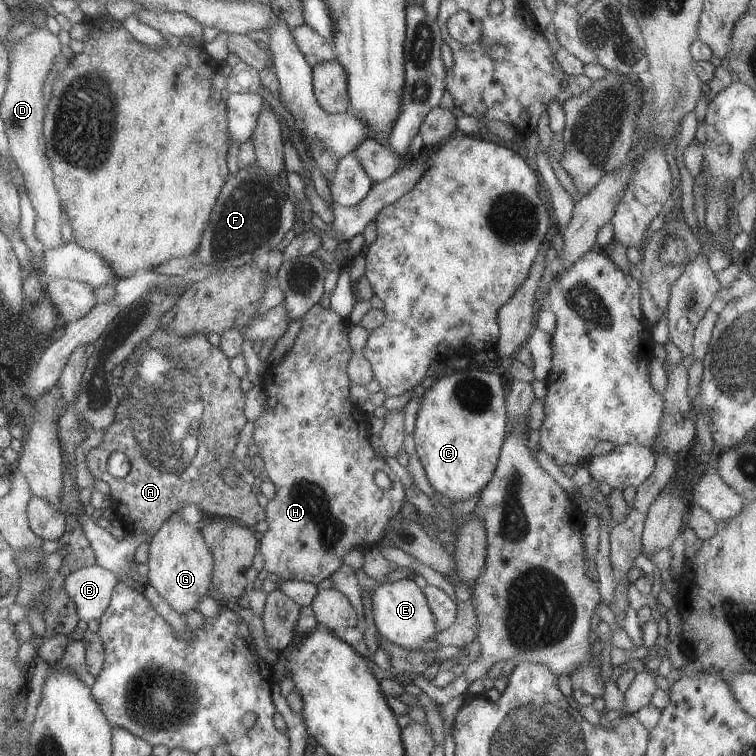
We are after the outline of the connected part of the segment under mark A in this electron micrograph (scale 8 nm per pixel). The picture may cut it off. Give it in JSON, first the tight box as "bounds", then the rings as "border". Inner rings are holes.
{"bounds":[85,328,266,538],"border":[[[156,328],[148,338],[145,338],[145,340],[139,342],[134,347],[134,352],[130,356],[127,356],[126,360],[121,362],[121,365],[124,369],[123,375],[119,378],[119,383],[116,384],[115,388],[115,396],[117,396],[118,404],[115,408],[114,420],[112,424],[104,430],[103,442],[85,454],[85,462],[92,477],[109,485],[109,489],[111,489],[109,494],[110,502],[117,502],[119,506],[125,506],[130,518],[123,518],[123,520],[129,522],[129,524],[133,524],[131,531],[134,533],[147,534],[149,538],[151,538],[167,518],[170,518],[175,512],[190,504],[195,505],[197,509],[201,511],[203,518],[207,519],[226,518],[232,519],[235,522],[239,520],[239,522],[243,522],[243,524],[247,526],[254,526],[257,522],[264,520],[266,518],[265,510],[259,506],[256,495],[251,492],[253,487],[252,483],[254,481],[252,474],[253,468],[248,462],[242,463],[233,455],[233,449],[238,443],[240,431],[248,421],[244,416],[244,393],[239,387],[240,379],[233,375],[229,367],[229,359],[225,357],[225,354],[223,354],[218,347],[211,345],[203,334],[196,333],[189,337],[177,337],[173,332]],[[113,451],[121,452],[129,459],[131,469],[124,478],[113,478],[113,476],[110,476],[109,472],[107,472],[106,462],[108,456]],[[228,467],[234,469],[235,475],[238,477],[238,481],[236,481],[234,485],[227,485],[220,476],[222,471]]]}

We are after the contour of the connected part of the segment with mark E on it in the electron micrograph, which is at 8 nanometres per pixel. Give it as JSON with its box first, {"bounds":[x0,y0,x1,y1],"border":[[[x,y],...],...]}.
{"bounds":[371,579,438,651],"border":[[[411,579],[374,585],[372,593],[371,613],[378,636],[407,651],[421,651],[423,643],[438,633],[425,596]]]}

